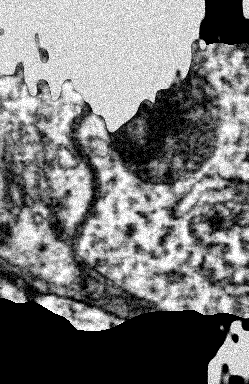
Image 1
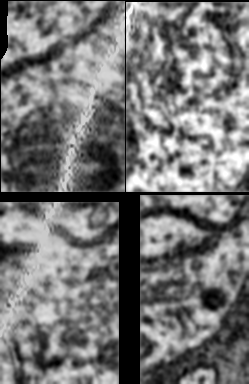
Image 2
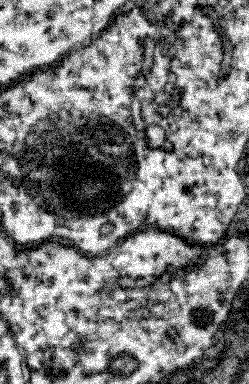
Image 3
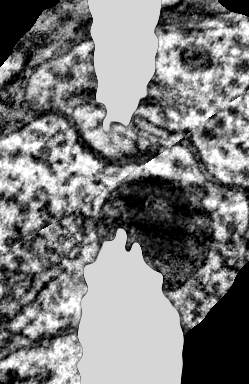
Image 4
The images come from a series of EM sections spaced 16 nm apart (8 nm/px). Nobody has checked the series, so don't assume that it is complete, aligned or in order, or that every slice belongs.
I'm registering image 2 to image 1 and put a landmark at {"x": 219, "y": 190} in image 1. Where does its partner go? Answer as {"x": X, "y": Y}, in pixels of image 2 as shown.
{"x": 139, "y": 85}

